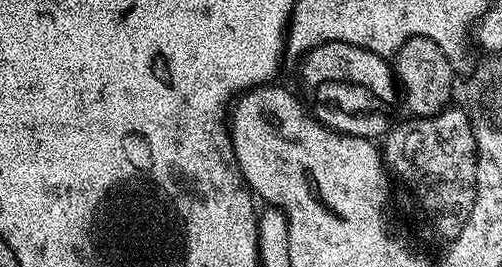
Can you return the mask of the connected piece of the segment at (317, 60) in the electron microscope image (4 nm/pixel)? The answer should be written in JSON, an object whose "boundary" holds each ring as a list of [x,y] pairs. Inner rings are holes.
{"boundary":[[[331,41],[303,54],[301,61],[302,97],[316,120],[355,137],[380,139],[387,134],[390,120],[383,109],[398,101],[398,82],[393,66],[385,58],[350,43]]]}

